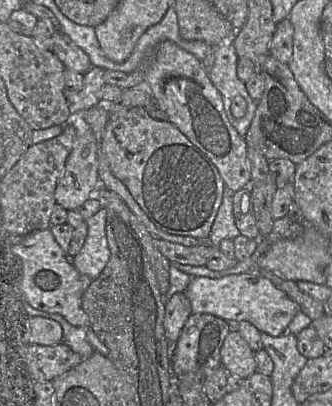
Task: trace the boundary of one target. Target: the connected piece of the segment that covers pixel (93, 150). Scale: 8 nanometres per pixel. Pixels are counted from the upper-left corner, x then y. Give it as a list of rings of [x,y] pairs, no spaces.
[[[70,114],[68,123],[76,127],[76,139],[55,190],[56,204],[59,204],[67,211],[79,209],[88,199],[94,196],[101,184],[98,175],[98,143],[93,131],[80,118],[80,115]]]

